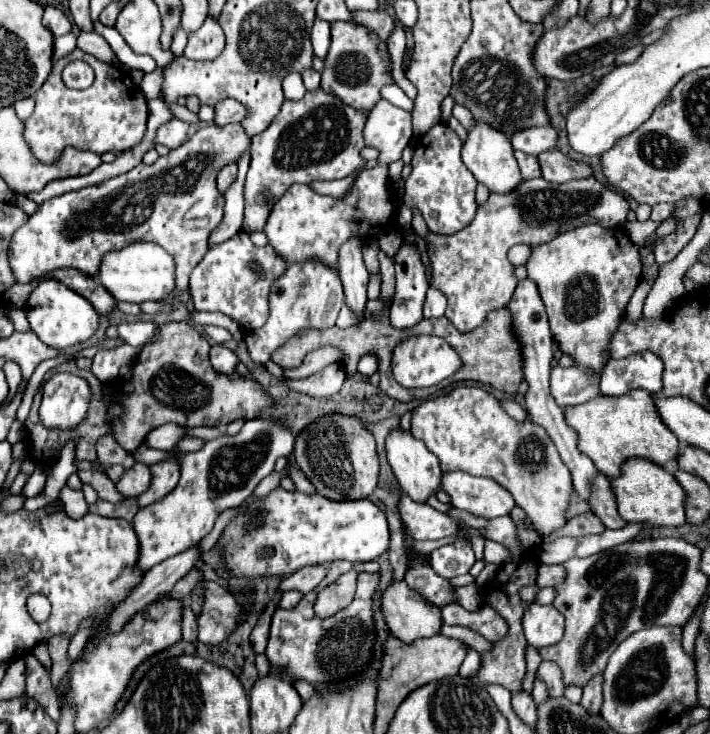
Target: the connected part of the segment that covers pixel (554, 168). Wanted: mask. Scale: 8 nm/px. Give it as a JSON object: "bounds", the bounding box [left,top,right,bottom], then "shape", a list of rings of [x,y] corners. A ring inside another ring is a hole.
{"bounds":[537,148,593,184],"shape":[[[555,148],[541,152],[537,156],[537,160],[539,160],[539,166],[541,166],[541,176],[547,182],[563,184],[563,182],[579,180],[579,178],[589,178],[593,174],[593,170],[587,164],[569,160],[565,154],[561,154]]]}

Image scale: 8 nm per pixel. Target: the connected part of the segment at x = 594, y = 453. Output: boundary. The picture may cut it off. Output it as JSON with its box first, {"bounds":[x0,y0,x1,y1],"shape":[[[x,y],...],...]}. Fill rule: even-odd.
{"bounds":[565,390,681,478],"shape":[[[631,390],[623,398],[593,398],[591,402],[573,406],[565,410],[567,424],[579,434],[579,450],[587,454],[599,472],[609,478],[621,474],[621,464],[627,458],[645,458],[659,466],[665,466],[671,460],[677,460],[681,442],[677,436],[663,424],[655,398],[643,390]]]}

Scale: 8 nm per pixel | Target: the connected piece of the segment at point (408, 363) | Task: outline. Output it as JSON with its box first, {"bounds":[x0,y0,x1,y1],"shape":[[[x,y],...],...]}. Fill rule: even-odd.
{"bounds":[391,336,461,388],"shape":[[[413,336],[409,340],[403,340],[395,346],[393,358],[391,358],[391,368],[393,368],[393,378],[405,386],[405,388],[429,388],[445,378],[453,376],[455,372],[461,370],[461,360],[457,352],[437,336]]]}

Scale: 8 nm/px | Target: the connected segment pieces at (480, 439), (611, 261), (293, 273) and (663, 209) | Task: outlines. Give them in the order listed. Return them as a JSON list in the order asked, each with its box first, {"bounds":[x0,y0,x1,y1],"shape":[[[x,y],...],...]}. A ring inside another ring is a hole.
[{"bounds":[411,386,573,536],"shape":[[[461,386],[455,388],[453,392],[431,398],[421,402],[413,410],[413,420],[411,420],[411,434],[419,440],[425,442],[425,446],[439,458],[441,470],[465,470],[473,476],[487,476],[499,482],[505,490],[511,492],[513,500],[517,506],[525,510],[525,514],[531,518],[533,526],[541,536],[551,534],[565,522],[565,508],[573,498],[573,484],[571,484],[571,474],[569,468],[563,464],[559,458],[559,452],[555,450],[551,438],[539,430],[539,426],[531,426],[531,422],[515,422],[499,404],[495,396],[491,396],[487,390],[477,388],[477,386]]]},{"bounds":[527,224,641,374],"shape":[[[587,224],[535,246],[527,274],[539,288],[559,350],[569,354],[577,366],[599,374],[611,358],[611,338],[641,280],[639,248],[619,228],[605,230],[599,224]]]},{"bounds":[245,258,345,364],"shape":[[[311,258],[307,262],[289,264],[285,274],[271,286],[271,316],[267,324],[245,338],[247,350],[257,364],[265,364],[271,354],[283,346],[291,336],[299,334],[305,328],[331,328],[339,316],[341,306],[345,304],[345,294],[339,274],[331,266],[323,266],[321,260]]]},{"bounds":[651,204,673,222],"shape":[[[659,204],[659,206],[655,206],[653,208],[653,214],[651,214],[651,220],[655,220],[655,222],[663,222],[663,220],[667,220],[671,214],[673,214],[673,206],[671,204]]]}]

